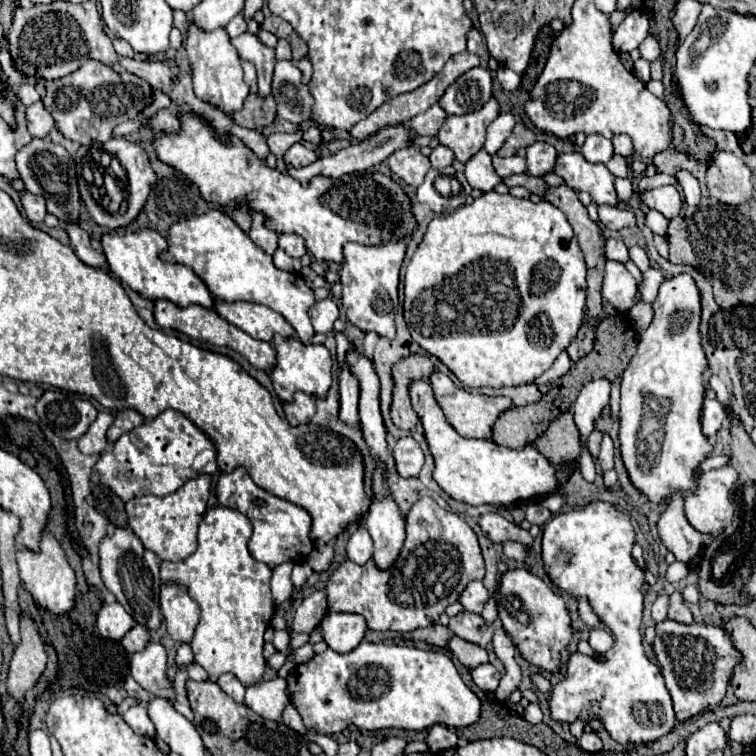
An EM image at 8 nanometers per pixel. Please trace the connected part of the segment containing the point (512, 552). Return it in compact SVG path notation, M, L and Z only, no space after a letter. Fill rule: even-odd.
M504 543L504 555L510 557L510 559L516 559L518 563L524 563L526 555L528 555L528 549L522 545L522 543Z

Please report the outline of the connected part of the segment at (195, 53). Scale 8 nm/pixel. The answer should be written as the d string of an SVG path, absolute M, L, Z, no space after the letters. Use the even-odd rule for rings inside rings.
M190 25L186 33L186 53L188 53L192 77L194 77L194 93L198 95L198 99L210 103L212 107L224 111L230 117L236 111L240 111L250 89L242 79L240 57L232 47L228 33L224 29L202 31L196 25Z

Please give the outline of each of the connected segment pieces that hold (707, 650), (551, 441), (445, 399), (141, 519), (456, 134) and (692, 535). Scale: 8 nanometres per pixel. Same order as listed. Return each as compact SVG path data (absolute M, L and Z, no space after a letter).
M666 619L664 623L656 625L656 639L652 647L666 679L666 687L672 695L678 721L686 721L714 705L720 705L726 693L726 683L732 677L732 669L740 661L738 651L734 649L722 627L706 623L682 625Z
M564 413L554 419L544 435L540 435L532 447L536 447L552 465L574 461L580 455L580 433L574 425L572 413Z
M434 371L430 375L430 385L434 391L434 397L444 411L444 417L448 423L462 435L462 437L474 437L474 439L490 439L492 435L492 423L494 419L508 407L512 407L512 401L508 397L488 397L482 393L472 393L466 389L460 389L452 383L450 377L446 377L440 371Z
M198 475L186 481L178 491L158 497L158 495L144 495L134 497L126 503L128 513L128 527L136 533L142 545L158 555L160 561L180 561L196 551L198 539L198 525L206 511L206 501L210 495L210 475Z
M492 97L480 111L466 113L466 115L450 115L446 117L442 129L438 131L440 145L452 149L456 161L462 165L484 147L486 129L500 113L498 101Z
M672 493L666 501L666 509L660 513L656 523L658 535L668 551L676 555L676 561L688 563L692 557L698 555L702 545L708 545L716 535L702 535L698 533L684 517L684 501L680 493Z

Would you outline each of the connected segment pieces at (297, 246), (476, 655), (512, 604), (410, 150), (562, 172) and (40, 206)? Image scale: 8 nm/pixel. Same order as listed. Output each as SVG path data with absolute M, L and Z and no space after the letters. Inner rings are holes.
M280 235L278 237L278 247L284 249L290 257L302 257L306 253L304 241L298 235Z
M454 635L454 637L450 639L448 647L450 647L452 655L454 655L462 665L466 665L468 669L474 669L474 667L478 667L478 665L482 665L482 663L488 663L488 653L486 653L486 649L482 649L482 647L476 645L476 643L464 641L464 639L460 639L460 637Z
M510 569L500 575L496 601L500 621L506 633L512 637L518 653L530 665L546 671L556 671L560 665L560 651L572 639L572 625L564 599L528 569Z
M406 147L406 149L394 151L386 159L386 163L394 175L398 175L402 181L406 181L412 187L418 187L430 169L428 157L424 157L416 147Z
M578 151L558 155L554 173L560 175L570 189L590 193L592 201L598 205L618 203L614 191L614 175L602 163L588 163Z
M24 189L24 191L20 191L20 199L22 199L22 207L26 211L26 217L30 221L34 221L34 223L44 221L46 203L44 203L42 195L32 195L28 189Z

